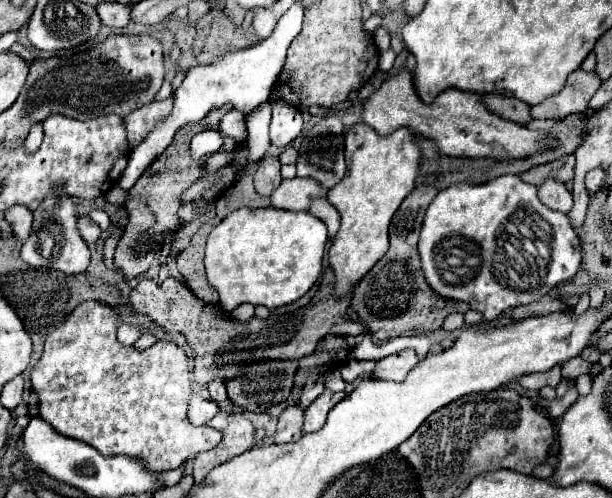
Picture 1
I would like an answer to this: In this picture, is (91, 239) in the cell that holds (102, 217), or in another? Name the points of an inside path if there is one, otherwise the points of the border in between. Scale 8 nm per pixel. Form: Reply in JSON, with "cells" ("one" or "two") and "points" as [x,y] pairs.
{"cells":"two","points":[[88,215],[96,224],[98,224],[98,226],[102,229],[102,233],[104,235]]}

